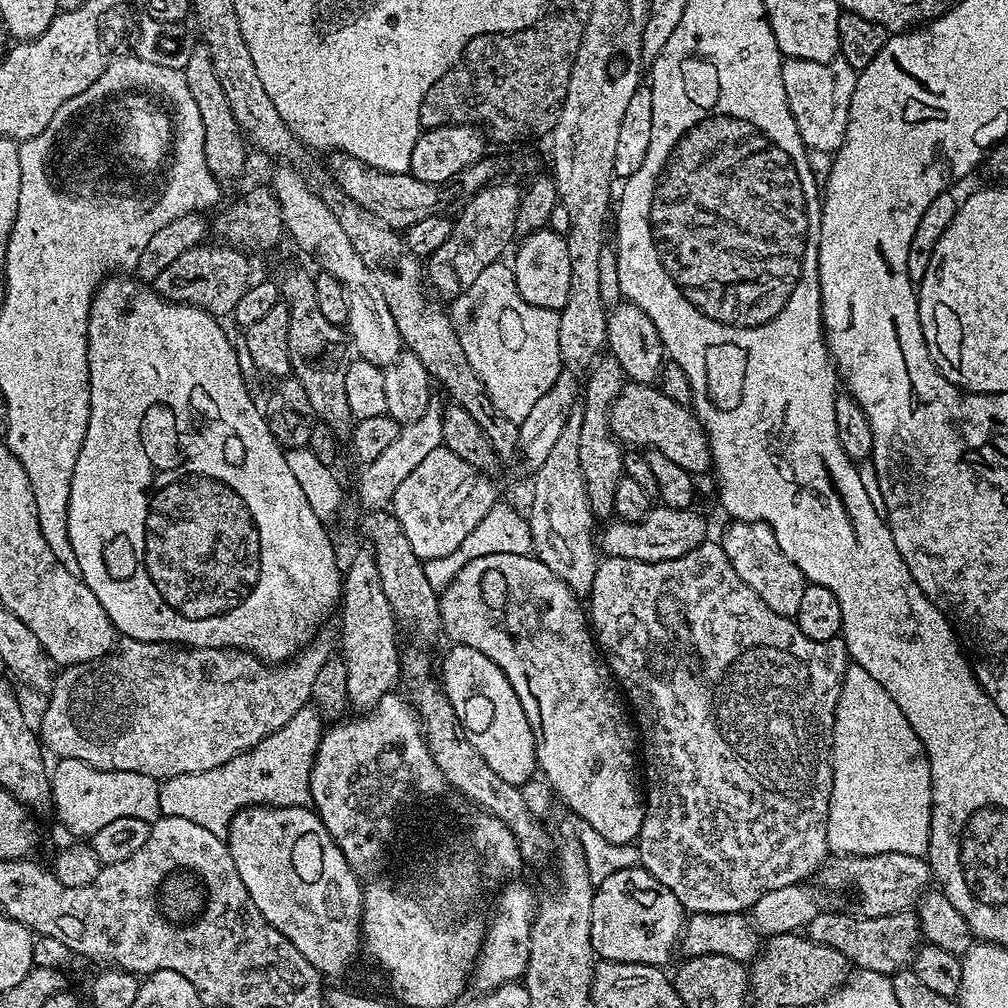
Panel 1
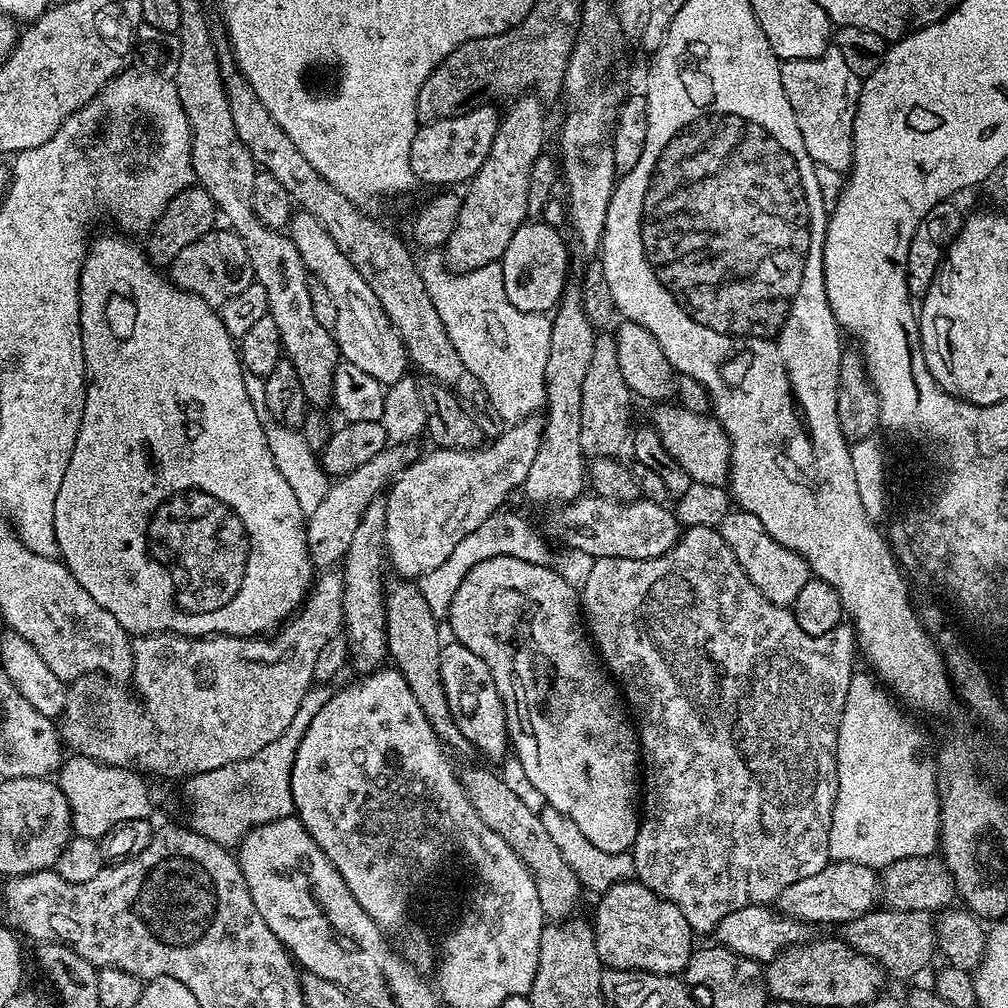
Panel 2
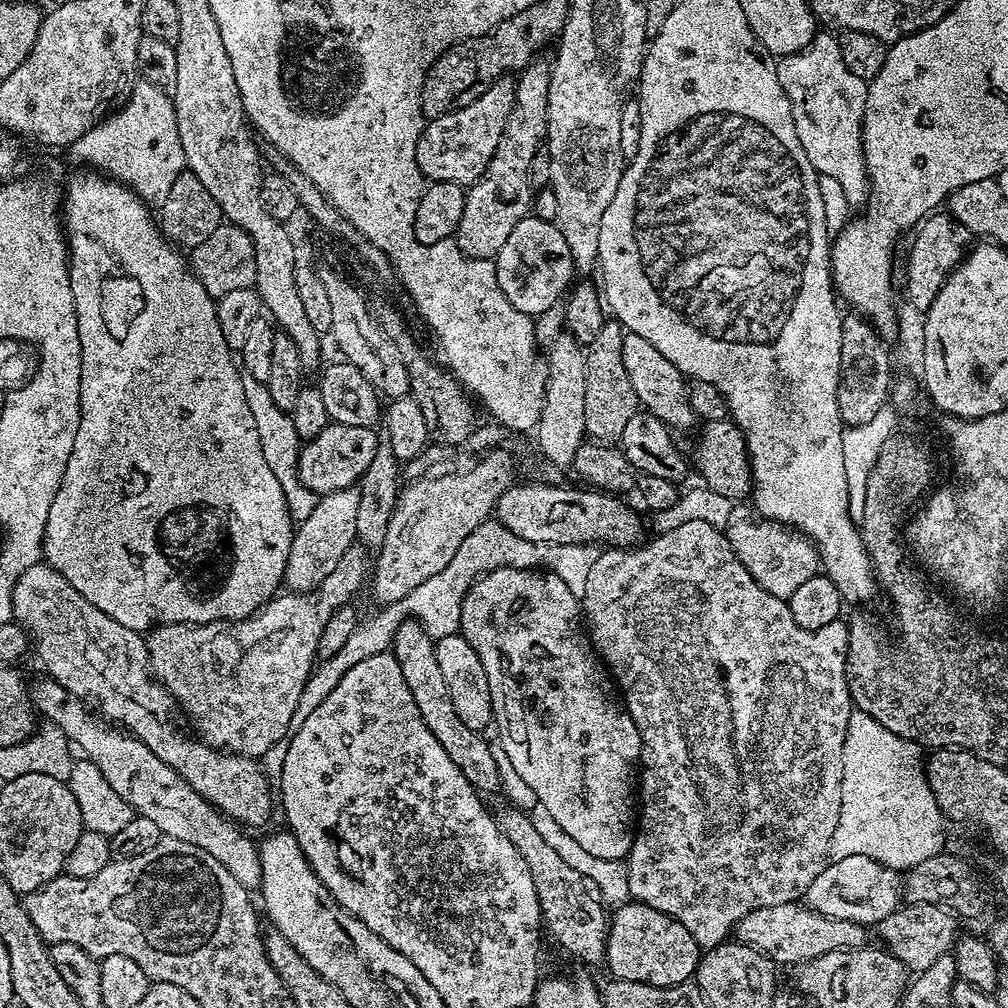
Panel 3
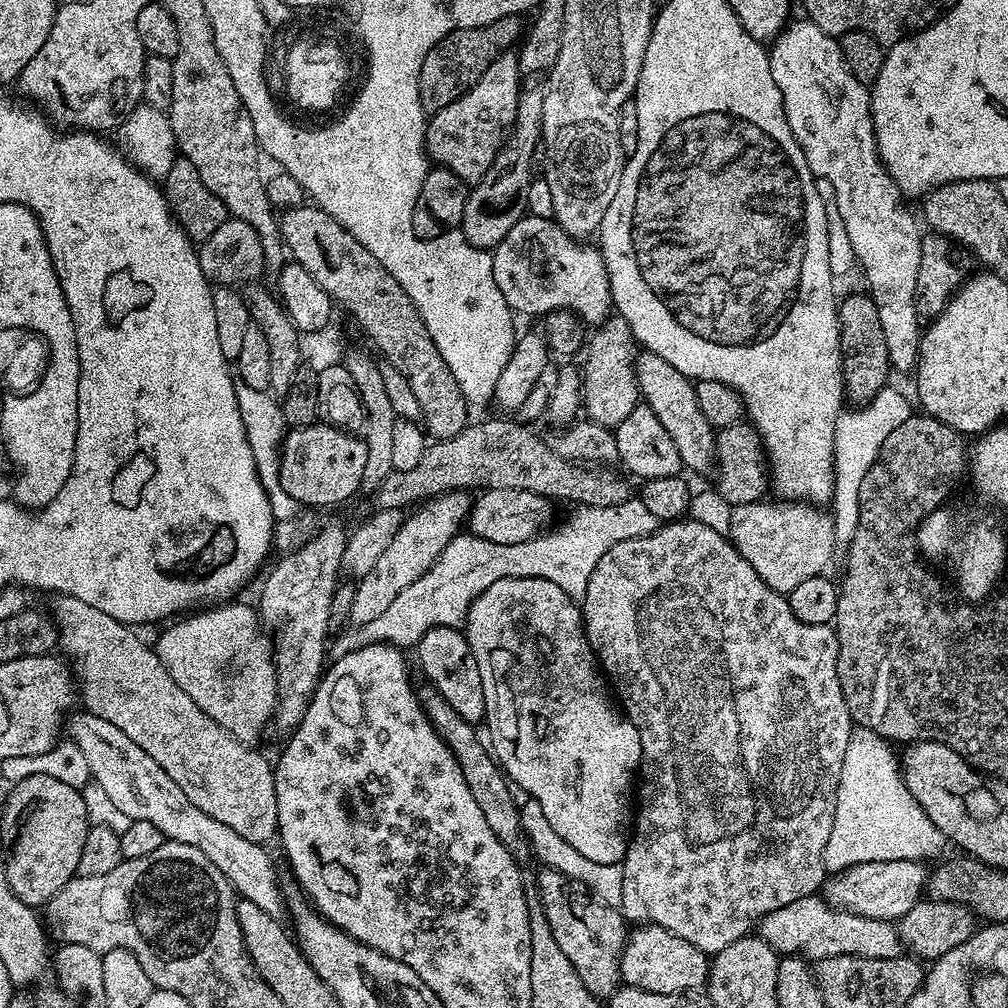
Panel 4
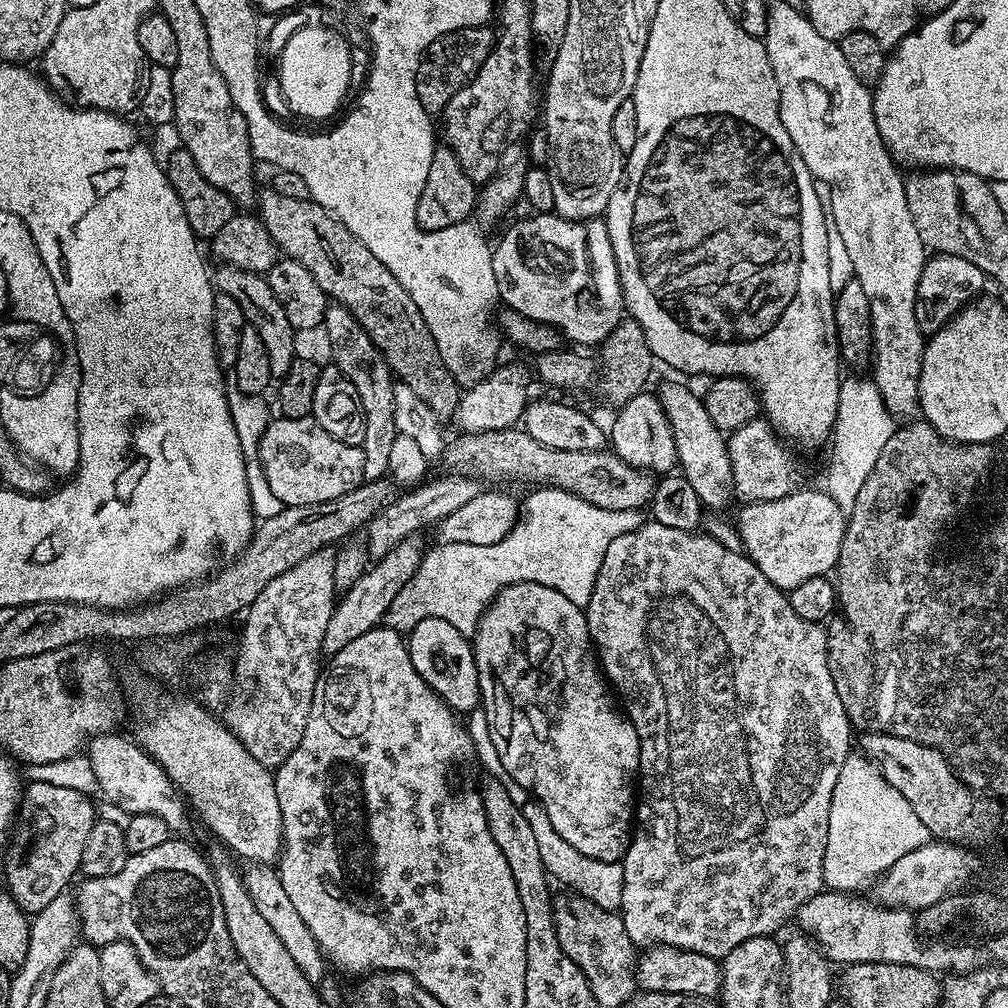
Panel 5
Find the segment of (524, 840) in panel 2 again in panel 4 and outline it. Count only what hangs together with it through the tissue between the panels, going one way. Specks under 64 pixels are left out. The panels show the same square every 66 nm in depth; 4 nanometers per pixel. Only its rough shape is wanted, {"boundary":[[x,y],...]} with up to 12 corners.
{"boundary":[[534,877],[558,947],[598,998],[621,987],[626,921],[585,884]]}

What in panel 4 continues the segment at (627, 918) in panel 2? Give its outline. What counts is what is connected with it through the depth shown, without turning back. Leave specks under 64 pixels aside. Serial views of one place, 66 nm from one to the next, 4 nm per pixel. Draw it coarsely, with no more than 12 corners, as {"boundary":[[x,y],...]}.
{"boundary":[[657,924],[627,933],[620,979],[650,994],[708,982],[709,953]]}

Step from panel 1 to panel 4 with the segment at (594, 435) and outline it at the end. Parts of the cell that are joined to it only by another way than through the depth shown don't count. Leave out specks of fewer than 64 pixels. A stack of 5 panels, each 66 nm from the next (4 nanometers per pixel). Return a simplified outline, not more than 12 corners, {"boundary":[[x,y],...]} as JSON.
{"boundary":[[612,314],[582,365],[587,419],[615,429],[641,403],[638,345]]}

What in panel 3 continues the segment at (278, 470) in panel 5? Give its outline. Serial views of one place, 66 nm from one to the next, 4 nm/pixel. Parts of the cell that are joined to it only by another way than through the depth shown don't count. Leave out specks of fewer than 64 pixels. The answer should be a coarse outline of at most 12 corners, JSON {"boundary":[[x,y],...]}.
{"boundary":[[329,422],[301,447],[298,474],[317,497],[356,485],[378,432]]}

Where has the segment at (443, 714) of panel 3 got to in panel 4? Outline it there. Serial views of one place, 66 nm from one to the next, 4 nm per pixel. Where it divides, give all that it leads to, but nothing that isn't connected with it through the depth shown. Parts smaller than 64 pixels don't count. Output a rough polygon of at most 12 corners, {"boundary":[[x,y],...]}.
{"boundary":[[437,688],[418,695],[458,758],[494,838],[518,862],[530,856],[510,781],[477,729]]}

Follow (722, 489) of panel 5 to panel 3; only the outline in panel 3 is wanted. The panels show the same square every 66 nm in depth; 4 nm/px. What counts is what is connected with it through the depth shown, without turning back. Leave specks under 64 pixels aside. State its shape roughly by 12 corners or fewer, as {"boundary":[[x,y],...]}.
{"boundary":[[628,332],[622,362],[640,408],[697,427],[683,372]]}

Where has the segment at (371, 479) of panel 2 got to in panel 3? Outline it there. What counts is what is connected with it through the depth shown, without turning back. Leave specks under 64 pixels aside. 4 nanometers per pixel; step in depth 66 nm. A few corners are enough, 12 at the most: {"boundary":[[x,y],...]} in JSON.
{"boundary":[[359,487],[317,499],[284,571],[293,593],[319,588],[356,540]]}

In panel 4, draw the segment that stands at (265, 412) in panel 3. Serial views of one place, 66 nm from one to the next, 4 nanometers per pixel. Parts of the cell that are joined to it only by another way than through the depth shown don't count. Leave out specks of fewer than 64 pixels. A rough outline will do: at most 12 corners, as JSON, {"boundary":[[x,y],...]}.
{"boundary":[[236,385],[256,473],[273,517],[298,515],[280,485],[286,435],[281,401],[271,391]]}

